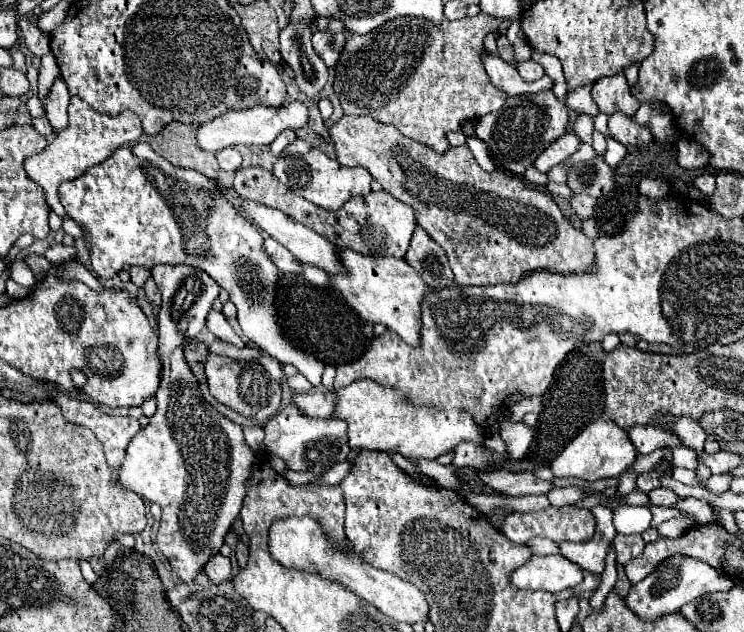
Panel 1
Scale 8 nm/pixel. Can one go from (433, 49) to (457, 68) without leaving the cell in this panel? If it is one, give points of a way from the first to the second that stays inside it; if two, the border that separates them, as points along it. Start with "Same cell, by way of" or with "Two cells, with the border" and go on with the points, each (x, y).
Same cell, by way of (439, 68)

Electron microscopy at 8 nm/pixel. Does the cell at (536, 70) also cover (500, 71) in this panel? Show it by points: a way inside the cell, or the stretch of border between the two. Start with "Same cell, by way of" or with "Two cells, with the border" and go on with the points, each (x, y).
Two cells, with the border (516, 65), (517, 70), (521, 75), (521, 78), (523, 78), (523, 80), (526, 80), (527, 82), (537, 81), (545, 75)

